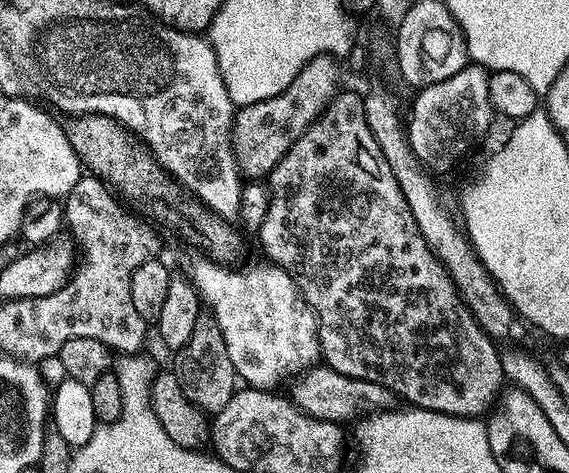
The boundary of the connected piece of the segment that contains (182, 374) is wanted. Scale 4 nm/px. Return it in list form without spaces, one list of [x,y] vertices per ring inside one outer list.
[[[201,311],[194,324],[190,339],[175,354],[174,372],[182,391],[186,391],[186,399],[197,405],[209,415],[215,415],[230,403],[236,394],[238,378],[234,371],[234,363],[230,363],[230,354],[226,352],[226,339],[222,339],[222,327],[218,327],[215,316],[211,312]]]

